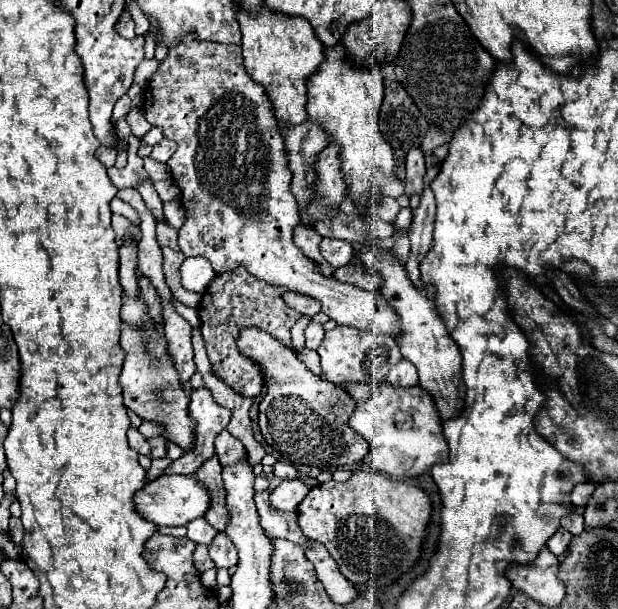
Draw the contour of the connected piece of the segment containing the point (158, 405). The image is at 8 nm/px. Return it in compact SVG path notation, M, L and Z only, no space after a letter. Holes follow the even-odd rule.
M131 326L121 328L121 348L125 350L125 366L121 372L121 386L123 386L123 398L125 404L135 410L143 420L155 420L165 426L165 434L169 440L179 444L183 450L191 450L193 446L193 422L189 418L189 396L179 386L179 374L171 362L171 356L167 352L167 340L163 334L163 328L159 328L155 334L135 330ZM169 428L187 430L185 438L171 438Z

